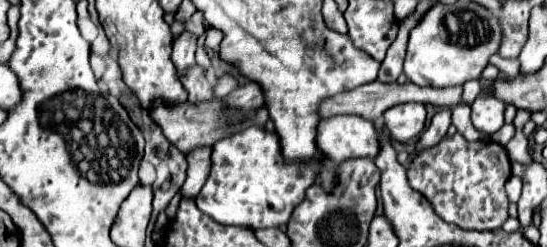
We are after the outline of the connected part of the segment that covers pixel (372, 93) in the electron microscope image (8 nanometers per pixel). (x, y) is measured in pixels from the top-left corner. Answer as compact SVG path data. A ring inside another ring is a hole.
M373 81L369 85L361 85L361 87L353 89L353 91L347 91L347 93L341 93L337 97L331 97L331 99L323 101L323 105L321 105L321 117L361 115L361 117L367 117L369 121L377 121L393 105L417 101L417 103L431 103L435 107L455 107L455 105L461 103L461 95L463 95L463 87L461 85L457 85L457 87L445 87L445 89L433 89L433 87L419 87L419 85L413 85L413 83L399 85L399 83Z

